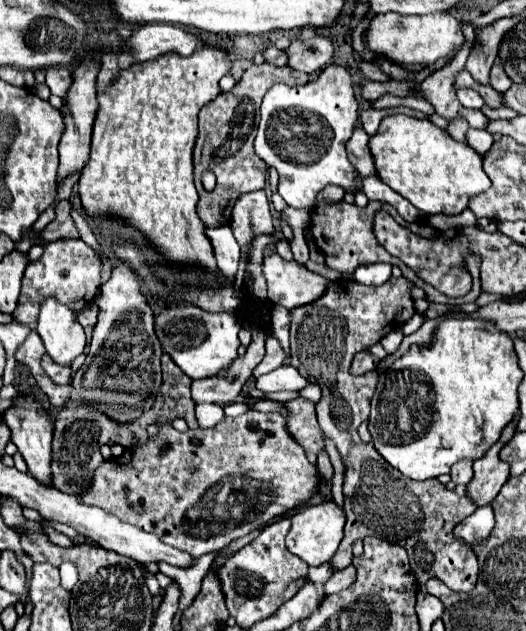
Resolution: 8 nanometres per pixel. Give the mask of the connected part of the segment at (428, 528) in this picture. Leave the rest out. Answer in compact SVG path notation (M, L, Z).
M404 276L390 278L376 288L352 280L328 284L318 300L298 306L290 314L290 364L312 384L322 386L322 398L316 406L320 428L336 444L346 466L346 528L344 540L330 560L334 568L340 570L352 564L352 546L356 540L376 536L406 548L418 584L440 578L452 590L470 592L478 578L478 558L472 548L464 548L464 544L452 536L452 528L470 516L476 506L468 498L460 498L456 492L444 488L438 478L424 482L408 480L376 452L374 444L364 444L358 434L358 426L368 420L378 374L366 372L358 378L350 376L352 358L366 346L380 342L390 330L402 328L404 322L416 314L412 288L414 284Z

